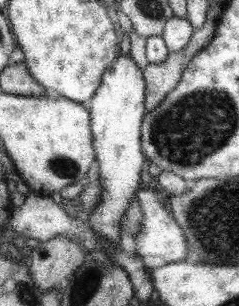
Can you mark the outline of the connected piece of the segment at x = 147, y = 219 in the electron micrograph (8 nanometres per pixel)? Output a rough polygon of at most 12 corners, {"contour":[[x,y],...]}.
{"contour":[[139,199],[135,255],[146,268],[186,257],[186,242],[162,203]]}

